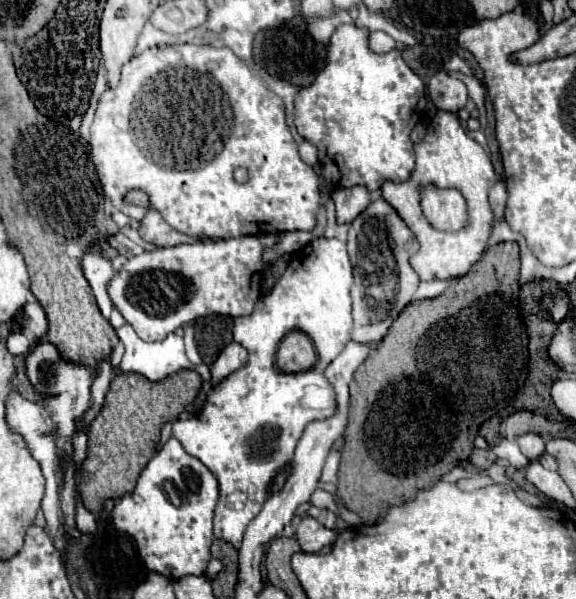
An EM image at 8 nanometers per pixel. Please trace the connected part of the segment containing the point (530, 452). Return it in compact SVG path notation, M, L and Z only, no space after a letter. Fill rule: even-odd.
M522 434L518 438L518 446L528 460L536 460L544 454L544 440L538 434Z

